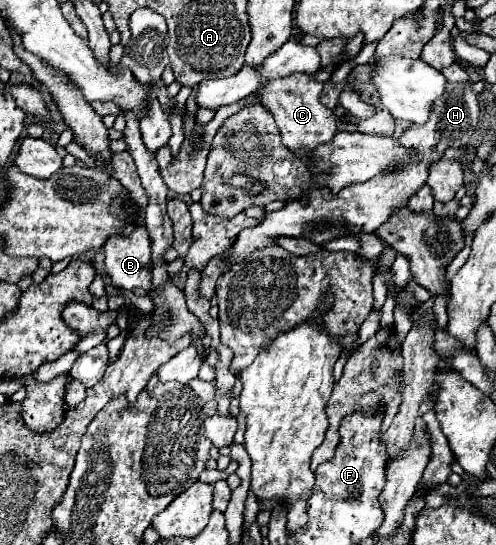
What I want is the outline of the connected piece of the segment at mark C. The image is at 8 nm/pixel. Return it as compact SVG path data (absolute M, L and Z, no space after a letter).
M310 74L276 78L276 80L264 82L256 90L256 94L260 96L260 104L274 116L274 120L280 128L284 146L290 148L292 152L296 152L296 156L304 164L310 162L312 152L318 144L332 140L332 136L336 134L336 118L334 118L332 110L320 102L320 92L322 92L322 84L312 80Z

